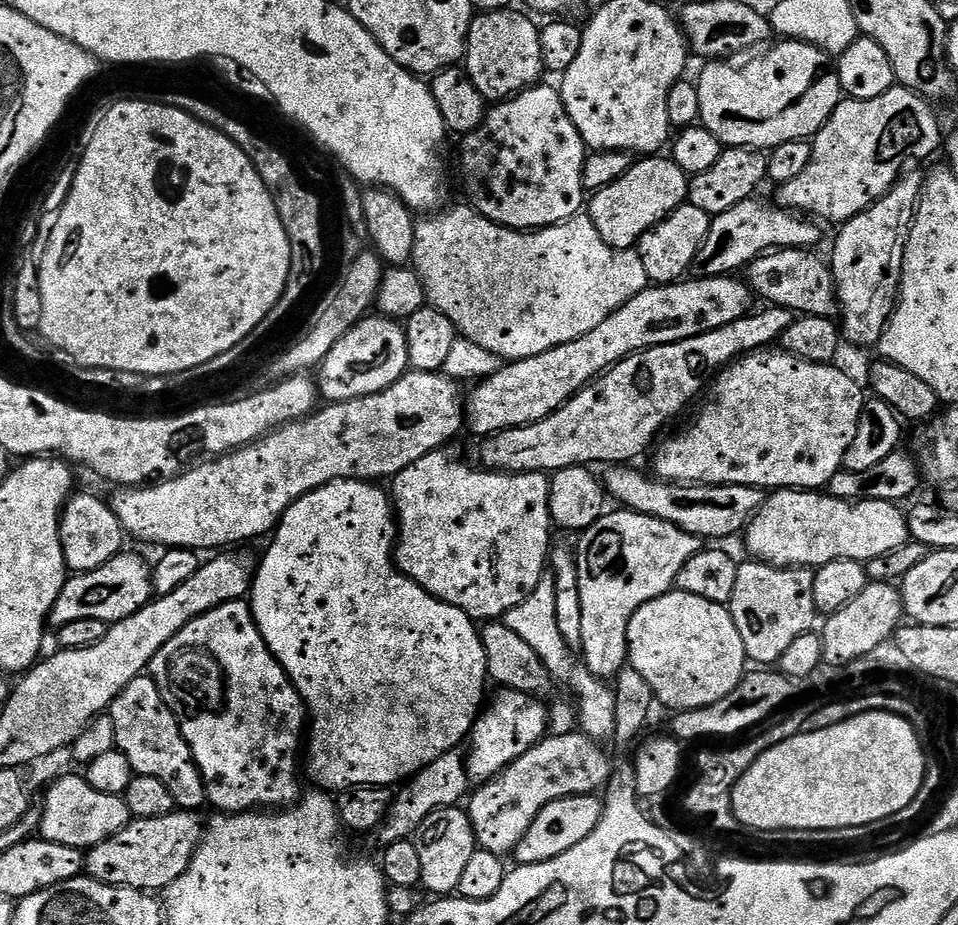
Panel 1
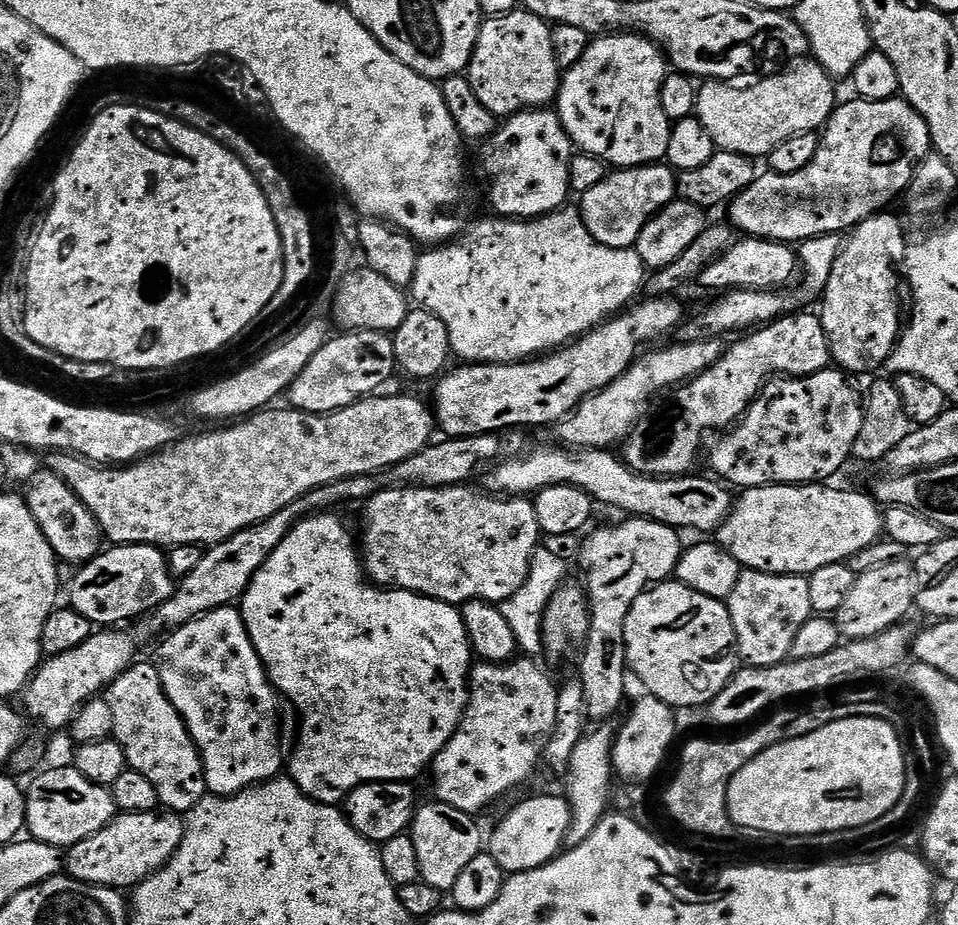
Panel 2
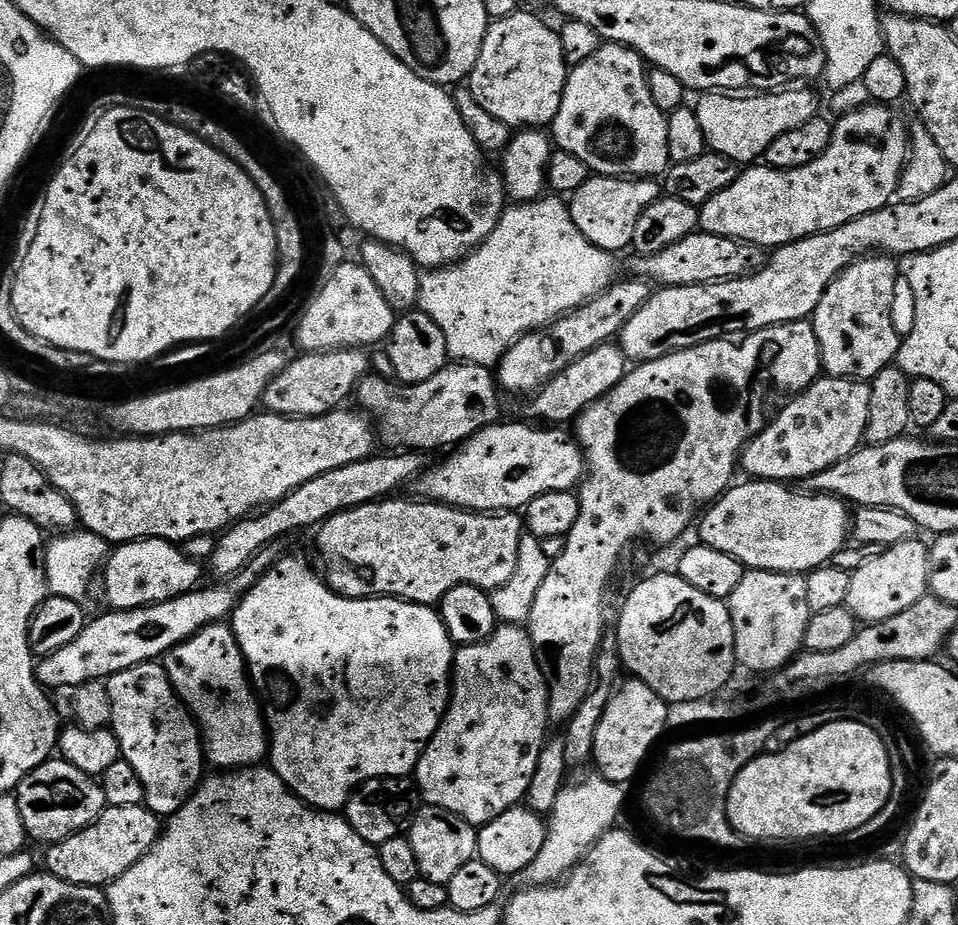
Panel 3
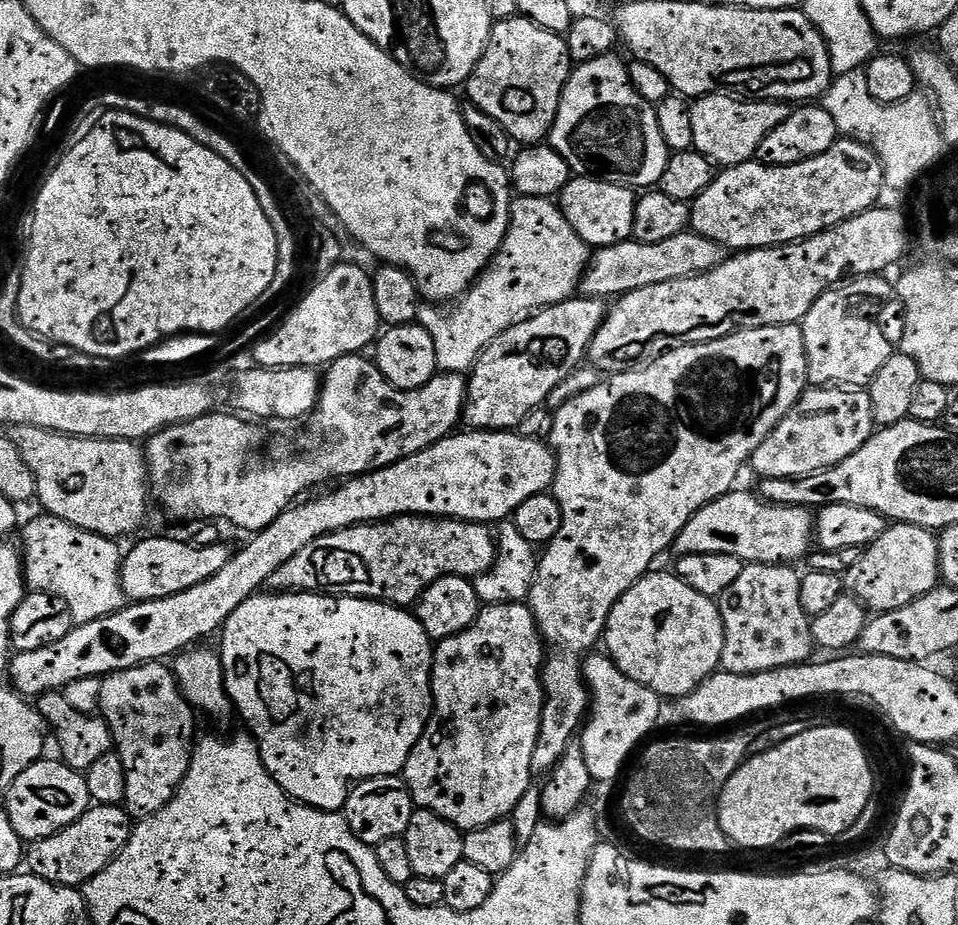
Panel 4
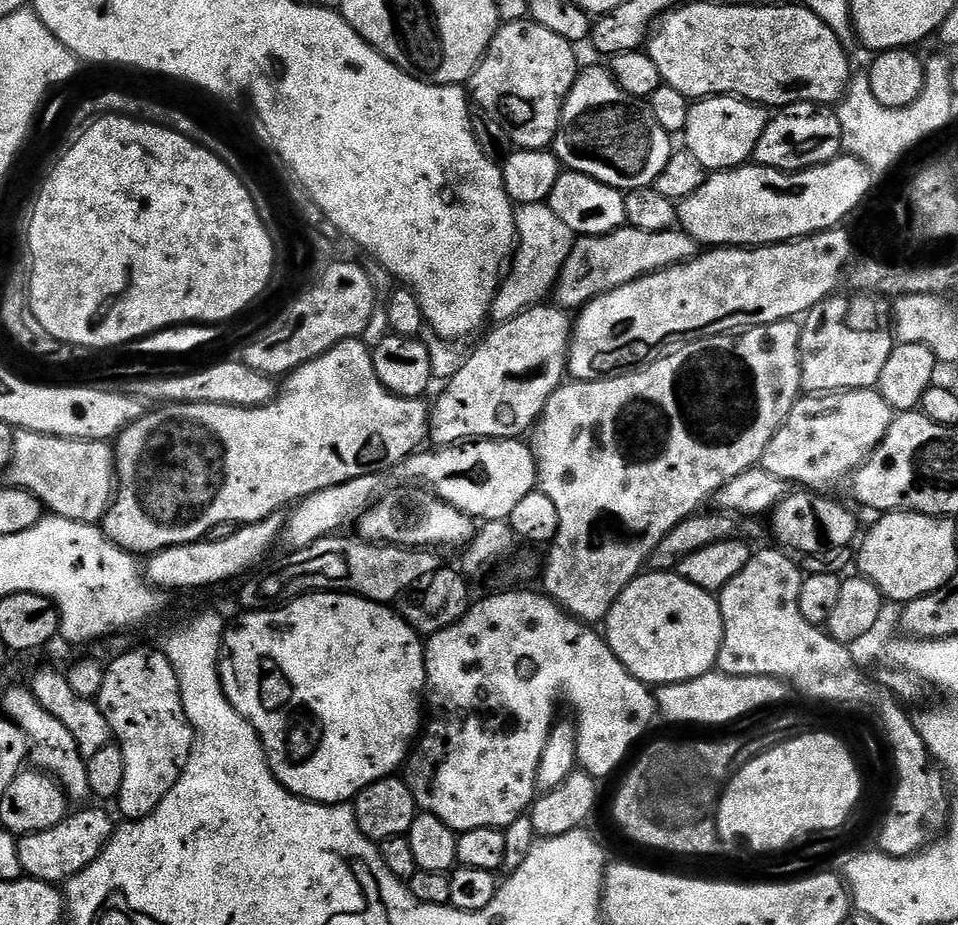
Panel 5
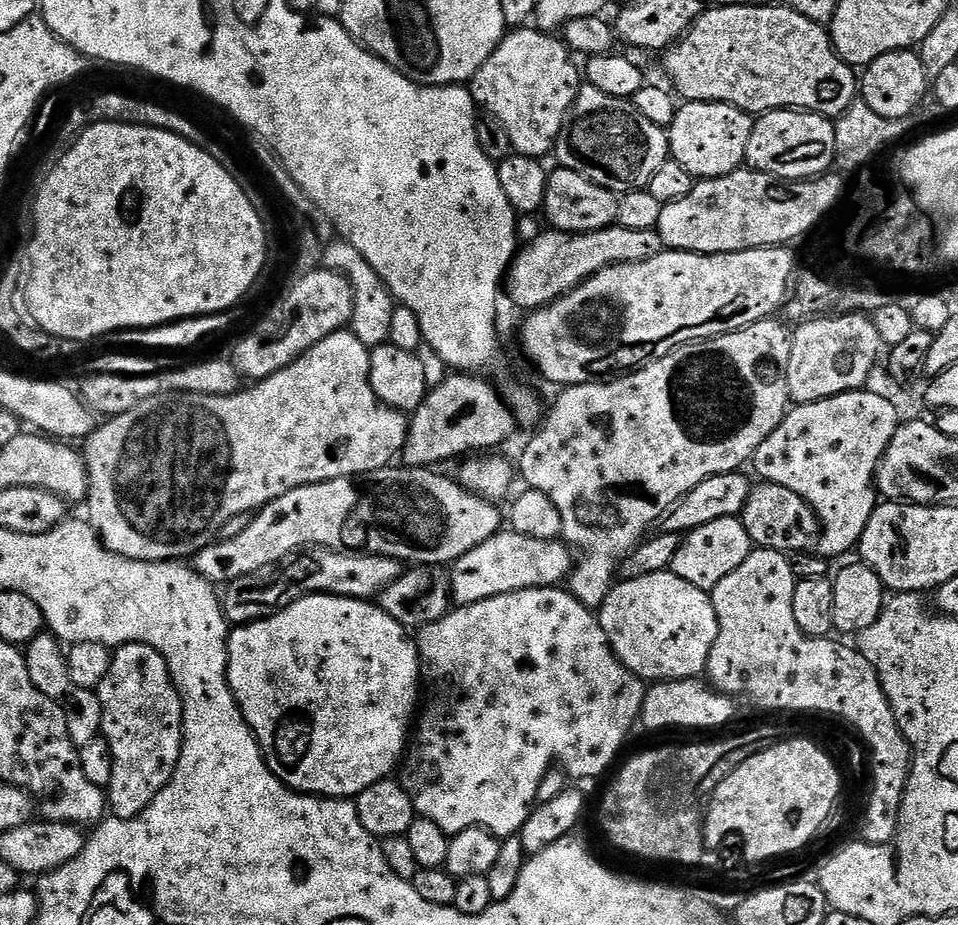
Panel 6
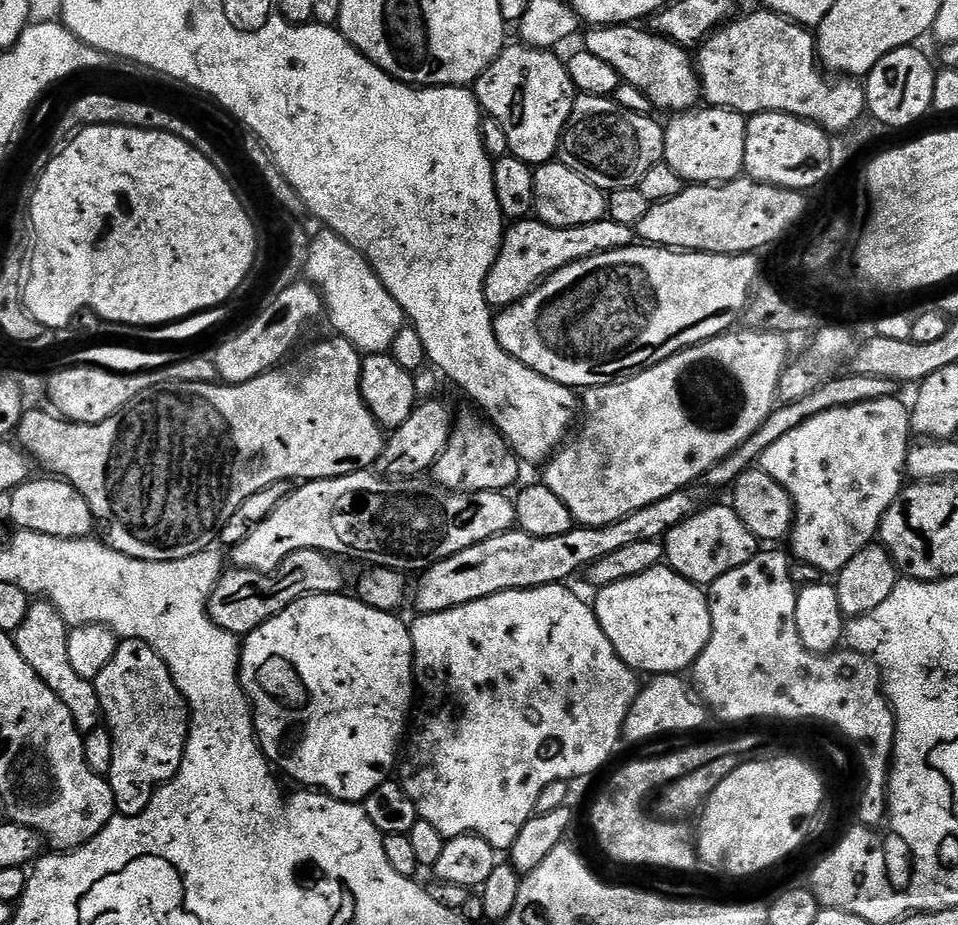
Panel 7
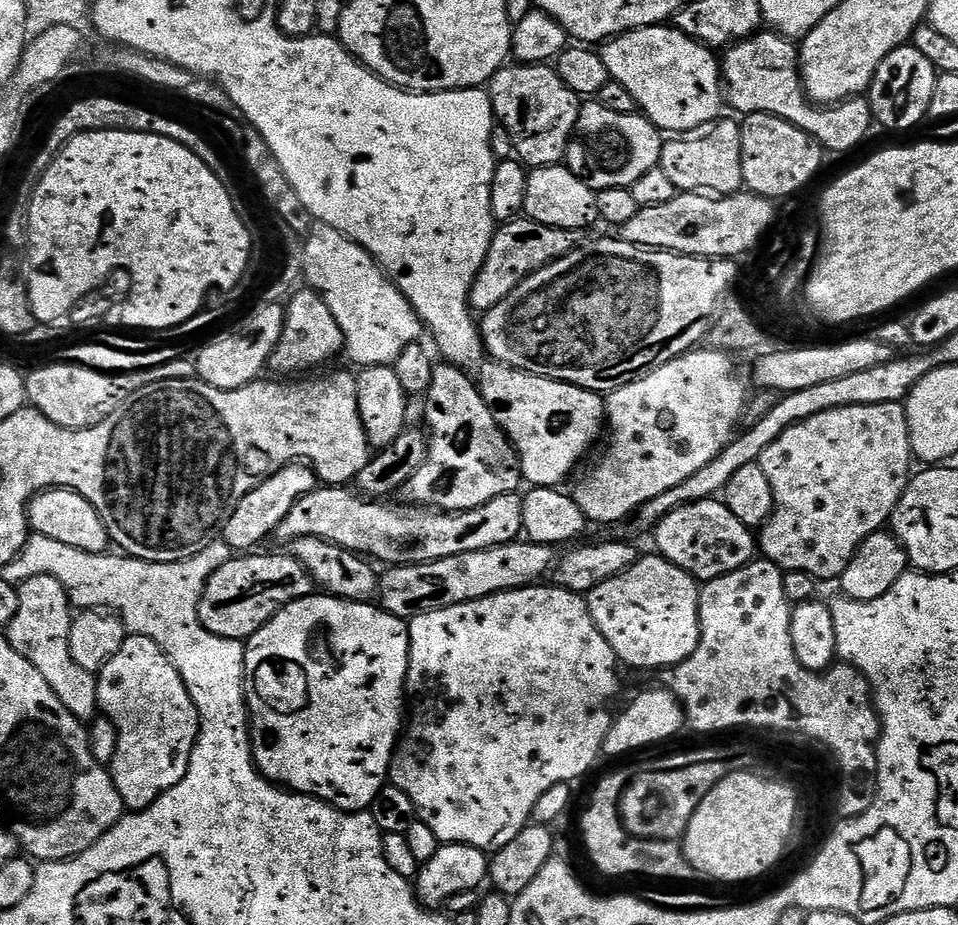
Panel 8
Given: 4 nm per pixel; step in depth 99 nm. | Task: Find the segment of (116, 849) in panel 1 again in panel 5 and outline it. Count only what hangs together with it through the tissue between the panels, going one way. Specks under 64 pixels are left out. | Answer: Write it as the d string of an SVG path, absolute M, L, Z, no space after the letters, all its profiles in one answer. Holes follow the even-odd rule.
M96 807L100 808L84 808L81 812L73 811L58 826L50 826L50 830L21 835L16 845L24 876L60 886L70 878L74 878L74 874L86 870L86 866L93 864L110 842L114 831L112 816L104 809L107 807Z

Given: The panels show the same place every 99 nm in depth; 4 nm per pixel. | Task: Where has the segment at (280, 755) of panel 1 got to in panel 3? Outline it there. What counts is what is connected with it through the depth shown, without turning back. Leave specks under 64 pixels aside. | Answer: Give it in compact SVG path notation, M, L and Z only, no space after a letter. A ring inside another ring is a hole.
M227 623L211 624L208 628L196 632L189 640L184 640L169 650L167 656L163 657L162 663L172 687L176 689L177 696L183 702L184 707L192 713L192 719L199 727L206 760L211 767L212 764L216 767L213 769L251 768L263 765L269 759L270 733L264 710L250 683L248 666L244 662L242 650Z

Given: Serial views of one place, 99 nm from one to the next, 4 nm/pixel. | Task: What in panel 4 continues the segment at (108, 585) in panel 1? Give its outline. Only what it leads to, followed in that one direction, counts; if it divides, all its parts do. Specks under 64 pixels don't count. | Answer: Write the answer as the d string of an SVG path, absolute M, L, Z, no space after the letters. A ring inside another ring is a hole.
M156 536L153 540L144 540L132 549L127 549L120 570L120 584L124 587L125 597L129 601L157 600L170 598L174 594L182 594L182 590L190 590L190 586L198 586L198 582L206 582L230 562L233 549L221 542L214 546L198 547L194 542L188 544L184 540L167 540L164 536Z

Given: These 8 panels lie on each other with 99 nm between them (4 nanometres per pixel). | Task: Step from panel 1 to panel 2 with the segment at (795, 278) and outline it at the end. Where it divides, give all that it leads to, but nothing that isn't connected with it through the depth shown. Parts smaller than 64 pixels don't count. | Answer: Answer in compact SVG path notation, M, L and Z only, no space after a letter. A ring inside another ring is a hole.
M758 236L737 239L725 250L721 256L706 270L702 270L698 284L699 287L713 288L716 294L723 294L729 290L739 290L745 288L751 292L774 292L787 289L788 283L798 276L798 252L793 245L785 244L779 240L762 240Z

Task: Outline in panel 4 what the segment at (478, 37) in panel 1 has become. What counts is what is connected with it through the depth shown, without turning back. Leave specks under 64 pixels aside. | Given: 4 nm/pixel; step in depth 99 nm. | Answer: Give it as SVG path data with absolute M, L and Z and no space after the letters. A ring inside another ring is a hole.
M519 14L508 20L497 20L493 23L488 45L478 66L474 66L472 76L466 81L467 99L478 106L478 110L490 114L494 122L502 122L513 140L524 146L538 144L551 133L552 123L556 121L560 99L573 67L568 53L568 41L561 33L546 30Z

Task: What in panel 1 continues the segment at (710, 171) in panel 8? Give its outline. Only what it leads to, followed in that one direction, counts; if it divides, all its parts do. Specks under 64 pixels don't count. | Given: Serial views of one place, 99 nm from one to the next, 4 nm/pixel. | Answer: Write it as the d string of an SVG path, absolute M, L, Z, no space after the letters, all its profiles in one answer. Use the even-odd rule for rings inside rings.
M801 40L776 43L765 56L750 61L745 68L735 68L732 62L703 65L700 80L695 81L699 123L717 136L721 145L771 150L782 146L782 142L815 137L840 105L840 76L827 52Z

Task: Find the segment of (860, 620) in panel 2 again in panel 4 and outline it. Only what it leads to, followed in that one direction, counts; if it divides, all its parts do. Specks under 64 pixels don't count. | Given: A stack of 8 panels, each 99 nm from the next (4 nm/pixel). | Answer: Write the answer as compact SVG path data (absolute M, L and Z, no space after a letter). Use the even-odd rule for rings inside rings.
M893 523L885 527L883 534L861 551L858 562L850 566L850 570L843 575L844 587L857 600L864 603L865 608L879 614L898 610L910 602L914 602L920 596L937 587L941 579L940 574L940 541L935 531L927 528L919 528L913 524Z

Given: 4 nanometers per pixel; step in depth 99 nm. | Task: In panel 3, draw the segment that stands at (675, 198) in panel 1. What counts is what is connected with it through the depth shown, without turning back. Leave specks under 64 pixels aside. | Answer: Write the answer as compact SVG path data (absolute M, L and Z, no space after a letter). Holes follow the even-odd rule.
M589 175L587 182L578 191L571 193L568 209L572 215L574 226L582 230L582 234L594 246L613 254L631 249L634 238L634 226L638 226L638 218L654 201L659 200L662 188L652 178L625 178L622 176Z

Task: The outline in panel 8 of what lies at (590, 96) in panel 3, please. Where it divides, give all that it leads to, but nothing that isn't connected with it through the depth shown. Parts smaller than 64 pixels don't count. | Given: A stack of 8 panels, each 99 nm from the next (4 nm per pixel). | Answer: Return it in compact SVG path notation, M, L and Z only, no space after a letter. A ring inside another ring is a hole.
M588 102L580 109L576 130L568 143L566 167L593 190L631 188L646 170L659 165L661 147L661 133L643 114L614 114L599 102Z

